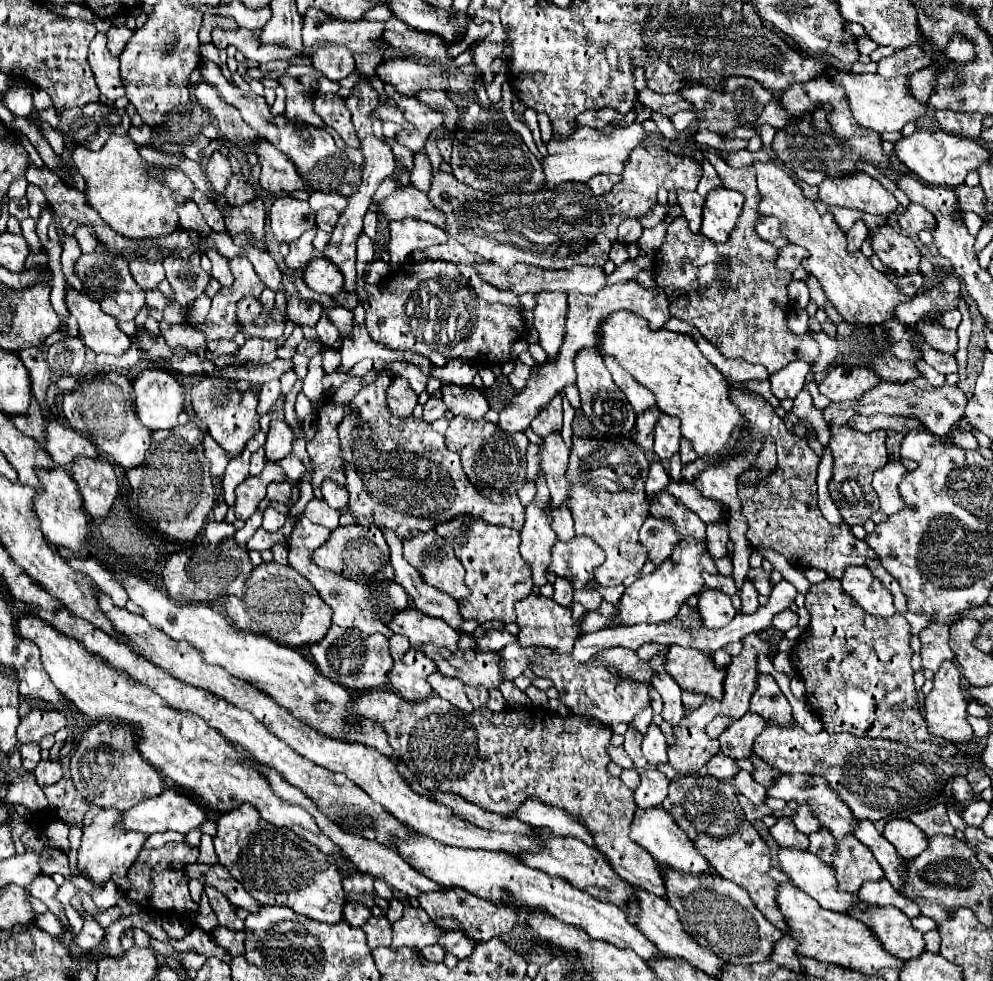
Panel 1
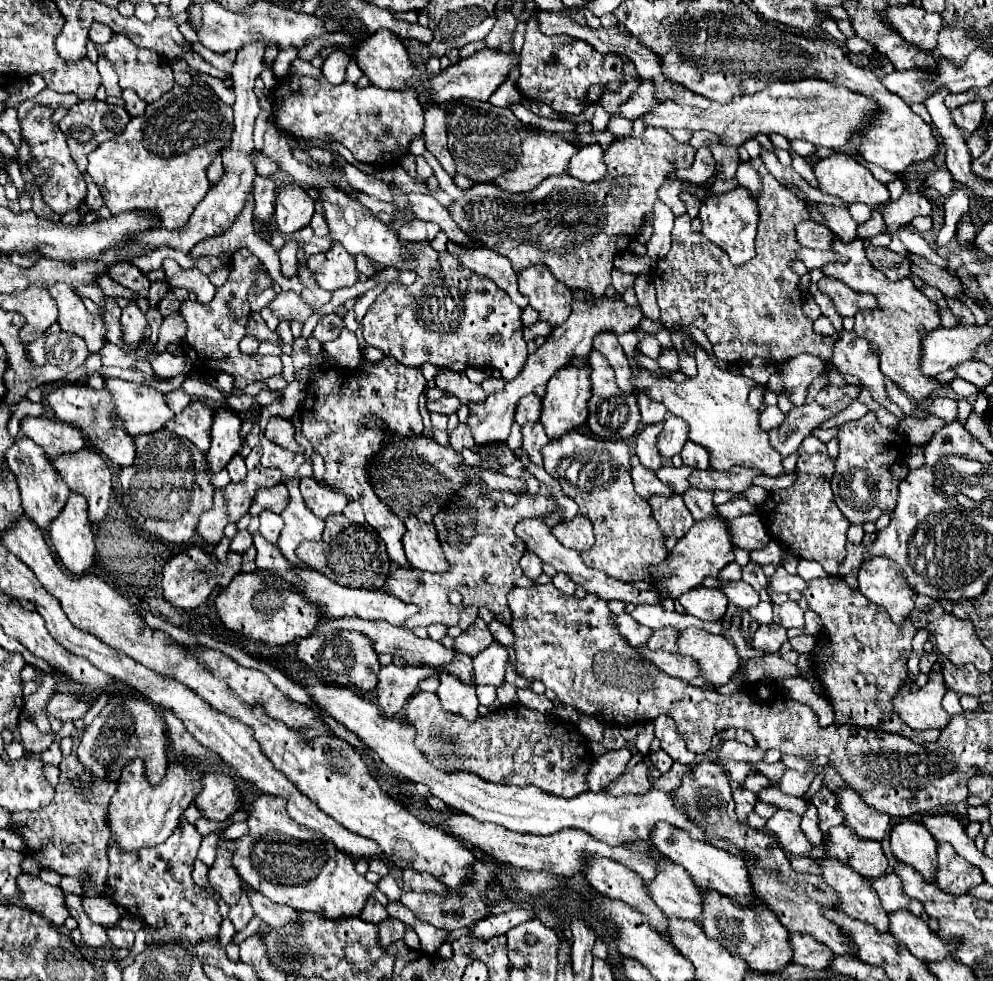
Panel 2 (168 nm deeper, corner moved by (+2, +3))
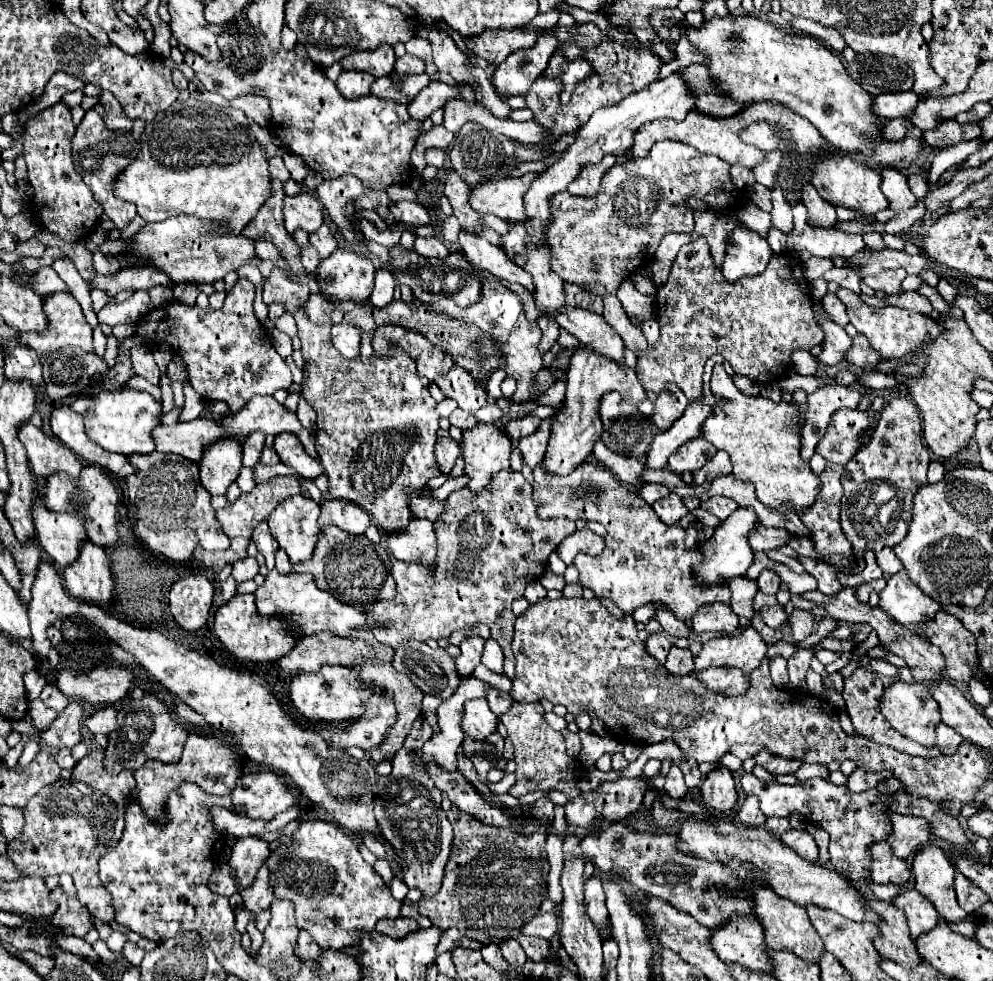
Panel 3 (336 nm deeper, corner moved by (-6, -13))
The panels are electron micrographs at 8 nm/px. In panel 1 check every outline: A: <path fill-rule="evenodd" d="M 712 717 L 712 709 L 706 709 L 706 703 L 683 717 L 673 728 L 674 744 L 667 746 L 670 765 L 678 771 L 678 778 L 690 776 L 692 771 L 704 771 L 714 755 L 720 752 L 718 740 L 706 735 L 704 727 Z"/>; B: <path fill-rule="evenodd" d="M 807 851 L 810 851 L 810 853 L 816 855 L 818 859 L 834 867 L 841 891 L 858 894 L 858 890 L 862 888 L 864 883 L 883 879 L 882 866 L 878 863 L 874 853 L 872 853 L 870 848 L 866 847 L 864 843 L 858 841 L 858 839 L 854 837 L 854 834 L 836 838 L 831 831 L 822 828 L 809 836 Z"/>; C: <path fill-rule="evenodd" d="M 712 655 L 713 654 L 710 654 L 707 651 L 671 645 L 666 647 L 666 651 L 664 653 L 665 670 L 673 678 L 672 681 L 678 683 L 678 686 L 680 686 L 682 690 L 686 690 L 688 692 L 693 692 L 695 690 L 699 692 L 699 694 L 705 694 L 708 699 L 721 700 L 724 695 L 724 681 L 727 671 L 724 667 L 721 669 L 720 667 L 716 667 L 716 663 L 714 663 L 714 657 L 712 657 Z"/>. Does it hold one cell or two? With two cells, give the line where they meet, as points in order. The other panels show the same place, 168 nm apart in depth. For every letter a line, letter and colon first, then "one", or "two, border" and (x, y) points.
A: one
B: one
C: one

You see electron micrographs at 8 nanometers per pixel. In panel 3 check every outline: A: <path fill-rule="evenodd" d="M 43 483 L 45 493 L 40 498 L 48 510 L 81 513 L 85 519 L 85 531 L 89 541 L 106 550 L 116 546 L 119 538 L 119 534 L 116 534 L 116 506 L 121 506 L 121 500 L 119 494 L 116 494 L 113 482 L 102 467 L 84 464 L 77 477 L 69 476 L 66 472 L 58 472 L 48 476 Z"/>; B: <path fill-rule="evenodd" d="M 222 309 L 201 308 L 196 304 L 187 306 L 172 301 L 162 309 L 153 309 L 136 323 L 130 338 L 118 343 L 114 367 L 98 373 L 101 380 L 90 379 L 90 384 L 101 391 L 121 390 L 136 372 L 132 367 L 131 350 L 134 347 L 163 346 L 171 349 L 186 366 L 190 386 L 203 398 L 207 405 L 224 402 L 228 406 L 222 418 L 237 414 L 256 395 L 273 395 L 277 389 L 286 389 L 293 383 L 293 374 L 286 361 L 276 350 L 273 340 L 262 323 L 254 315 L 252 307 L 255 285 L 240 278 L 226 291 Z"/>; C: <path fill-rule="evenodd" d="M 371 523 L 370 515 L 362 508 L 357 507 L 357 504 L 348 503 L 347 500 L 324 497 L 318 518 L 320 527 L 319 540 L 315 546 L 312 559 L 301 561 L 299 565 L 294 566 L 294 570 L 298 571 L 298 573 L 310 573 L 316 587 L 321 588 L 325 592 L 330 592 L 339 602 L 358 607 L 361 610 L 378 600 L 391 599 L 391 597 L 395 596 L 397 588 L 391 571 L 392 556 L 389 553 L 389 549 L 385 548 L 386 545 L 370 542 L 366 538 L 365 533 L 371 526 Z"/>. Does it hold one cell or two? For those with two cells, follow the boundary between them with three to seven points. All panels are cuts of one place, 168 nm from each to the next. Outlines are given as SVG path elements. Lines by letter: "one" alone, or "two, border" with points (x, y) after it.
A: one
B: one
C: two, border (320, 527), (332, 524), (349, 534), (364, 535)

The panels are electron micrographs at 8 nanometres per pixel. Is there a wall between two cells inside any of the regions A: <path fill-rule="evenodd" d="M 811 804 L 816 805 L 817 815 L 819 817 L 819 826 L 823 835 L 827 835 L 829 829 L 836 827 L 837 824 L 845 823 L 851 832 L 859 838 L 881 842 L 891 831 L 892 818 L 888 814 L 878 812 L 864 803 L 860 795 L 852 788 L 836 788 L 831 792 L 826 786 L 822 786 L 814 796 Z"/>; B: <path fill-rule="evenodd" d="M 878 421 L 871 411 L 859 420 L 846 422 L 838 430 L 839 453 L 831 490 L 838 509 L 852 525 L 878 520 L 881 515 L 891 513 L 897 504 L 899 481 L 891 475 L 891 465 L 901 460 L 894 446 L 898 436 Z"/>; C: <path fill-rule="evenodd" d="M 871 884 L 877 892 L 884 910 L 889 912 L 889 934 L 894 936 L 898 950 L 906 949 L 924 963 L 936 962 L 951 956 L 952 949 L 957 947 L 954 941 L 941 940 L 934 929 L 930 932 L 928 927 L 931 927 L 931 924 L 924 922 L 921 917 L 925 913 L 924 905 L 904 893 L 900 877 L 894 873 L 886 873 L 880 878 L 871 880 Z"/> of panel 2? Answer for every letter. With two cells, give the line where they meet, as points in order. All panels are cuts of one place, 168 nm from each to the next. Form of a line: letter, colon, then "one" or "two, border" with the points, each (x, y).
A: two, border (834, 792), (835, 800), (843, 814), (844, 822)
B: one
C: two, border (889, 913), (895, 909), (903, 908), (920, 917)

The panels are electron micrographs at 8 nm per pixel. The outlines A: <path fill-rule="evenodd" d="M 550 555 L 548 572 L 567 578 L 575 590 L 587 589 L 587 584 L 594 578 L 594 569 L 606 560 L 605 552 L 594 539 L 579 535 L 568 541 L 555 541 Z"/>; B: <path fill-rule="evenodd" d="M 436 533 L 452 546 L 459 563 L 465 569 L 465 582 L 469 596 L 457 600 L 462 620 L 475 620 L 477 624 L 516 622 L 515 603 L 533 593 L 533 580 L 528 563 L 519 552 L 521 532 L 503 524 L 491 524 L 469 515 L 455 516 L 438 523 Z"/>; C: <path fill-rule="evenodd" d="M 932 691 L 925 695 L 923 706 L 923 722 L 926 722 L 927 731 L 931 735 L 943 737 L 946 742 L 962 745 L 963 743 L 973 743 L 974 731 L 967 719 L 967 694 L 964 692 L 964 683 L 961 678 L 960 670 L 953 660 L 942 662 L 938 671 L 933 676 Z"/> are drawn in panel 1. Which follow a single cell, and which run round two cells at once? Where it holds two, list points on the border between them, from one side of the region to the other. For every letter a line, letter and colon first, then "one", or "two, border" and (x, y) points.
A: one
B: one
C: one

